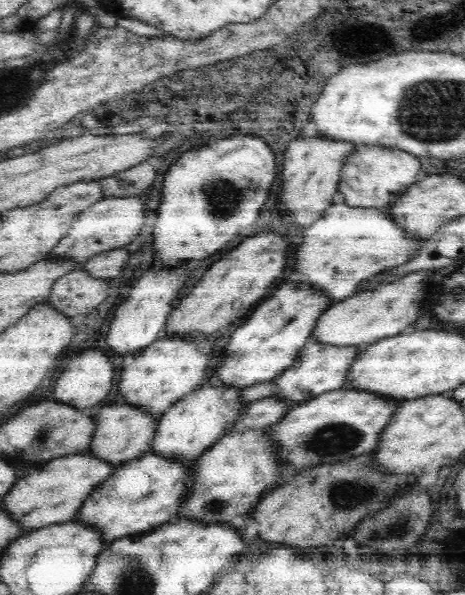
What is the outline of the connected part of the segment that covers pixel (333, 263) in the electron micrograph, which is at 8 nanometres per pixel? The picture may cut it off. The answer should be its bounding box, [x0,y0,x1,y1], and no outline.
[294,201,424,302]

